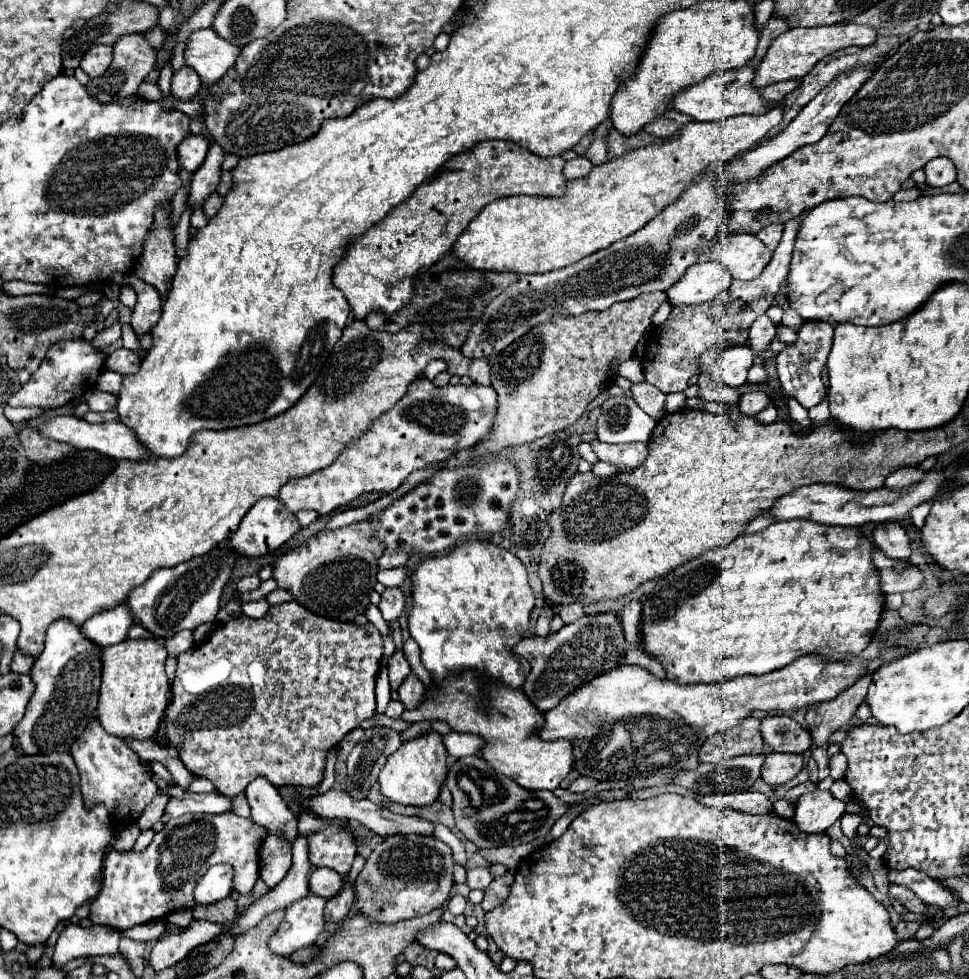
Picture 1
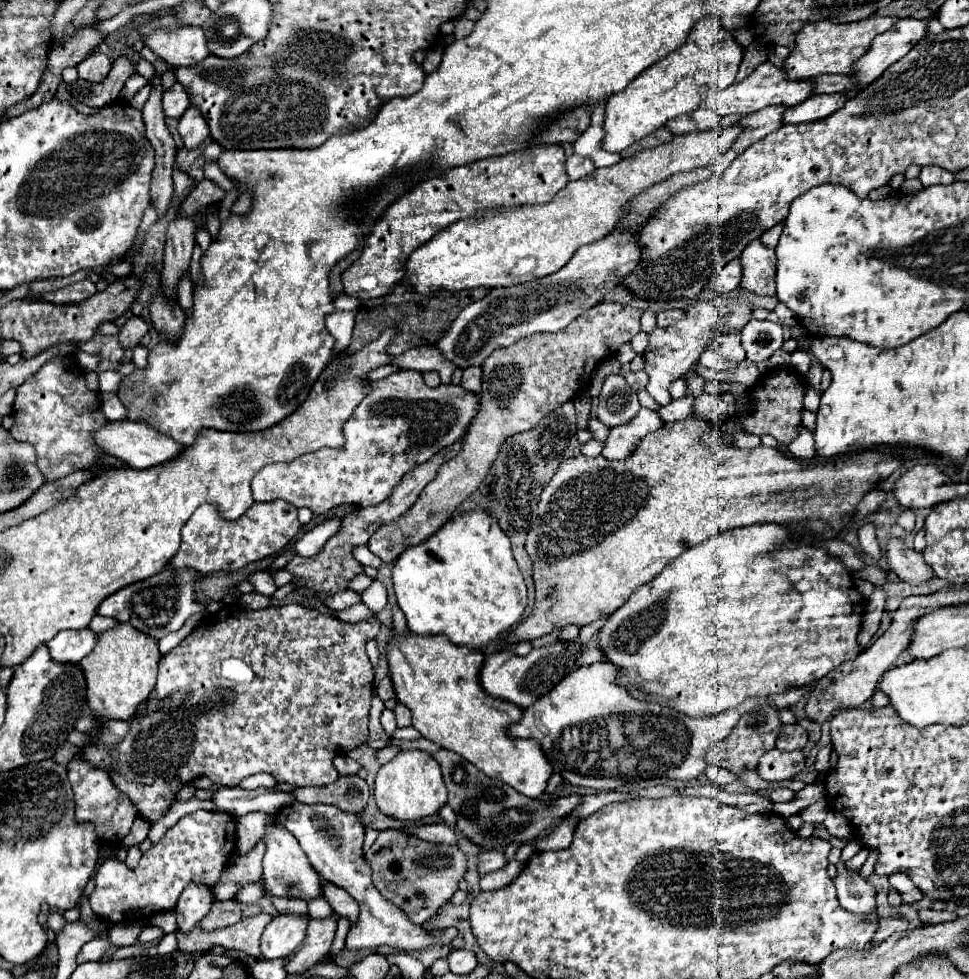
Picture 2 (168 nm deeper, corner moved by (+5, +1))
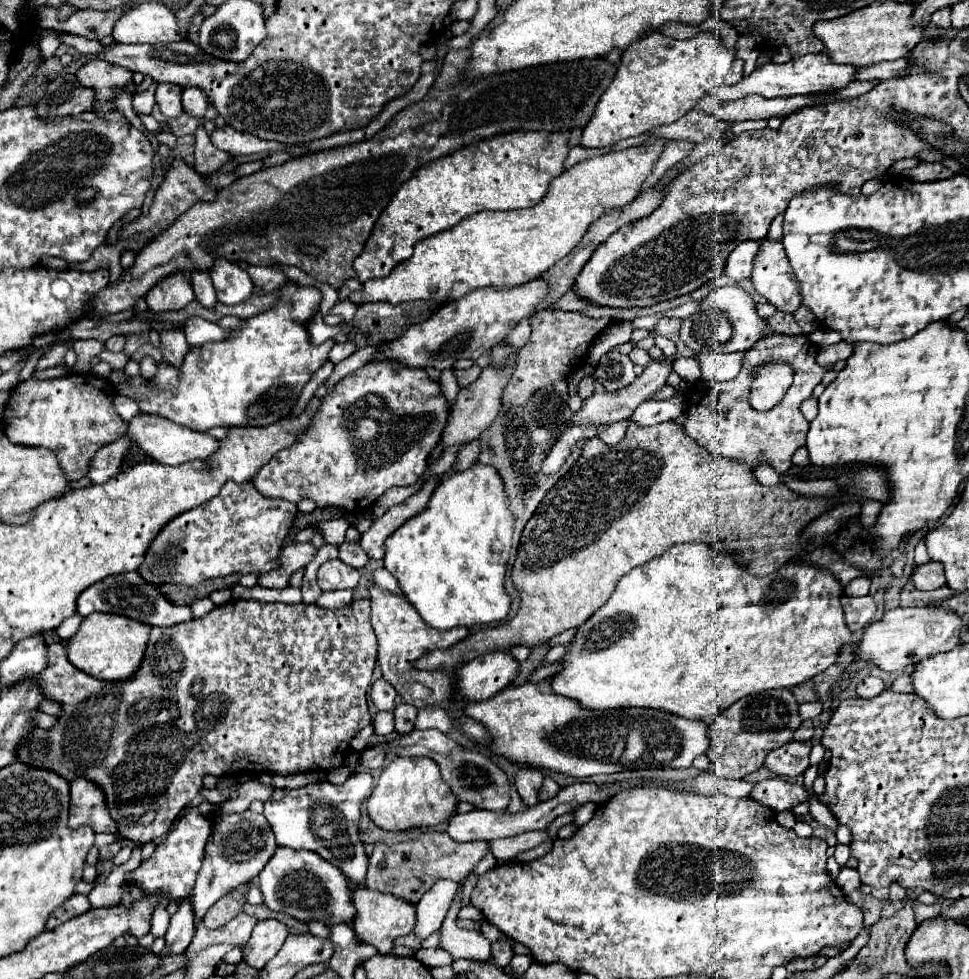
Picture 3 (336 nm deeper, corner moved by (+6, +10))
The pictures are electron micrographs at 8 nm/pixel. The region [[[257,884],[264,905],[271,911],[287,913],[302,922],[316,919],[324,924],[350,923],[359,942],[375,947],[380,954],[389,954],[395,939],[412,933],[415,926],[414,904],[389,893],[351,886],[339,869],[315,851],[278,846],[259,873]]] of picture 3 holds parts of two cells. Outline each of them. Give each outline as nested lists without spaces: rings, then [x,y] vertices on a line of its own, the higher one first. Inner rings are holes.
[[[278,846],[271,859],[258,875],[257,884],[264,905],[271,911],[283,912],[302,922],[319,920],[324,924],[352,924],[353,906],[349,891],[352,888],[347,878],[330,861],[308,850],[293,850]]]
[[[355,887],[349,891],[352,899],[352,928],[359,942],[367,943],[380,951],[389,954],[397,937],[412,933],[416,920],[416,908],[408,901],[399,900],[389,893],[379,893],[368,887]]]

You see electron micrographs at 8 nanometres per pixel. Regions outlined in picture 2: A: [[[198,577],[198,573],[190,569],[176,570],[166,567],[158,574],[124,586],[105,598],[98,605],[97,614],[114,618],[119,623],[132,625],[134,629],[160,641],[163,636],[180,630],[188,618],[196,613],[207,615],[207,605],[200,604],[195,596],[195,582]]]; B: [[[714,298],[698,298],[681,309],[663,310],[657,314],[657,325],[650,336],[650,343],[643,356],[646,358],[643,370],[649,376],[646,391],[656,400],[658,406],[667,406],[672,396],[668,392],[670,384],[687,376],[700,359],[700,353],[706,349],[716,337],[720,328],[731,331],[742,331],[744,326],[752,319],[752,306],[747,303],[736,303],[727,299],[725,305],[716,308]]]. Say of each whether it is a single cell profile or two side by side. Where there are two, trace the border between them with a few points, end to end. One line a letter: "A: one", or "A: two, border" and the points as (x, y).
A: one
B: one

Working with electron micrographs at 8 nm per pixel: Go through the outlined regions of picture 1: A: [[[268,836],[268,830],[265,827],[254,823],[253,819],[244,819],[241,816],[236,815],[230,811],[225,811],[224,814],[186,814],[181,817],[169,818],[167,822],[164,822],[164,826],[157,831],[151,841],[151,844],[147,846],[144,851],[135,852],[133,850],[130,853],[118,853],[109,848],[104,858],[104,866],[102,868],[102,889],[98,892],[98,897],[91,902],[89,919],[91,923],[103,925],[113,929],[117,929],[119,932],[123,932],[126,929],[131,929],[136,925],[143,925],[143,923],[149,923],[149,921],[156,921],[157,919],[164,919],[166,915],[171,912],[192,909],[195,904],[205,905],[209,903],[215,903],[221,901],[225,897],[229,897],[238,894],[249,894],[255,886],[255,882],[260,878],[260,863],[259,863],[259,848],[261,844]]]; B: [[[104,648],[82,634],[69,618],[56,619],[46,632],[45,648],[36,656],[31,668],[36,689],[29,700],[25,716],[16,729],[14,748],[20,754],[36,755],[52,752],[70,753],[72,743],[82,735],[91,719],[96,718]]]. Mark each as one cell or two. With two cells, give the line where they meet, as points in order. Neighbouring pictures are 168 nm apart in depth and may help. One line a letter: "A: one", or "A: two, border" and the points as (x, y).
A: two, border (234, 892), (233, 869), (225, 863), (213, 864), (193, 887), (195, 903)
B: one

